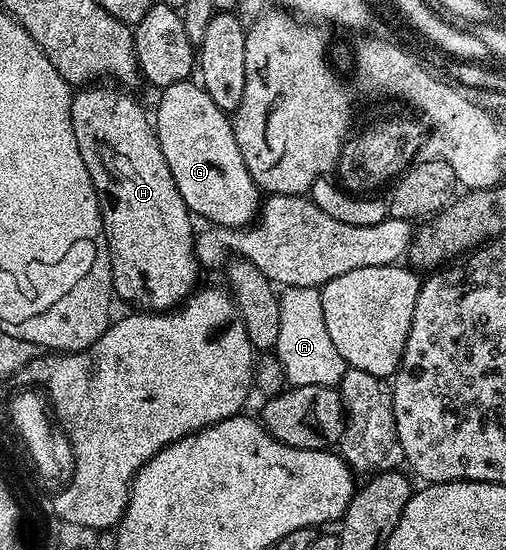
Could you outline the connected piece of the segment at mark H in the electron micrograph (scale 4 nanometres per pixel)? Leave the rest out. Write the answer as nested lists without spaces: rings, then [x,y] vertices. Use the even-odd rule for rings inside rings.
[[[89,84],[84,88],[78,89],[73,95],[73,103],[71,104],[71,124],[75,128],[75,140],[79,144],[79,156],[83,156],[83,164],[87,164],[87,172],[91,172],[91,180],[95,184],[97,189],[97,199],[101,205],[101,219],[103,220],[103,228],[105,229],[105,235],[107,236],[107,244],[109,245],[109,255],[111,256],[111,268],[113,269],[113,293],[118,299],[121,298],[125,302],[130,302],[130,307],[136,308],[141,312],[168,312],[181,305],[190,294],[194,293],[198,289],[199,283],[197,283],[197,273],[199,273],[199,267],[197,265],[197,257],[193,251],[193,243],[195,241],[195,229],[193,230],[193,222],[195,223],[194,215],[190,214],[187,204],[183,200],[183,196],[179,196],[179,188],[175,188],[175,176],[171,176],[171,168],[167,168],[167,160],[163,160],[163,148],[159,148],[159,140],[157,139],[157,132],[154,123],[145,115],[145,110],[128,94],[128,89],[122,88],[117,84],[109,84],[113,86],[97,86],[101,84]]]

